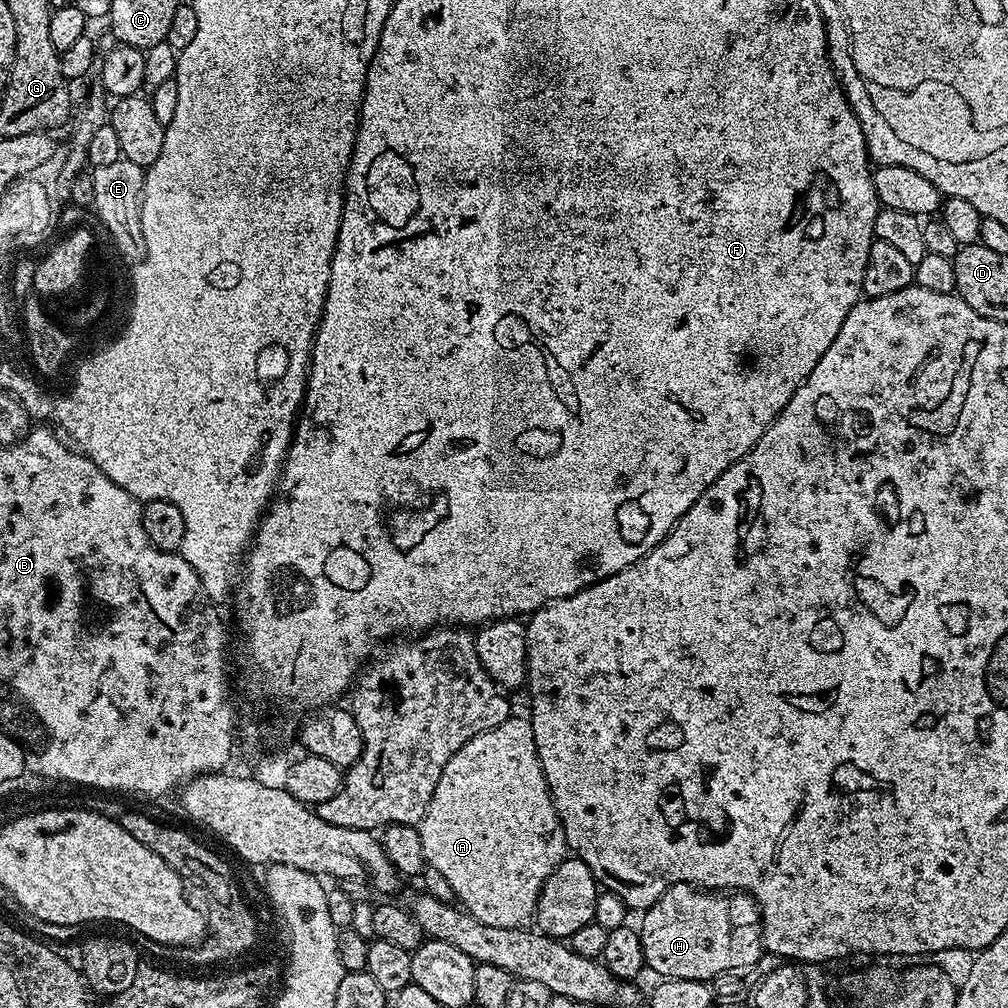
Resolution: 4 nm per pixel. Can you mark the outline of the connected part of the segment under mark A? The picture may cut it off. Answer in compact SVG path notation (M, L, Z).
M513 715L502 726L494 726L466 742L458 754L446 762L446 770L442 770L442 778L438 778L438 786L434 786L434 798L430 798L430 806L426 806L426 814L420 819L418 829L421 836L422 850L427 867L438 870L442 878L450 882L450 890L454 890L456 900L462 905L463 911L469 912L478 922L486 922L490 926L506 926L507 928L522 928L533 923L536 914L536 903L540 897L542 886L550 874L566 859L569 851L568 843L562 830L562 822L554 810L552 795L542 770L542 762L538 758L538 750L534 742L534 730L531 719Z

